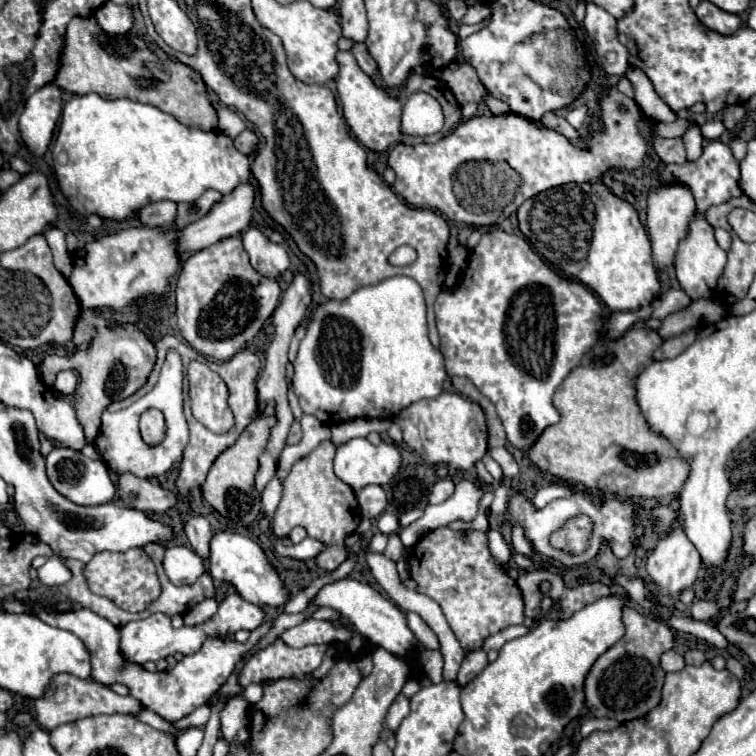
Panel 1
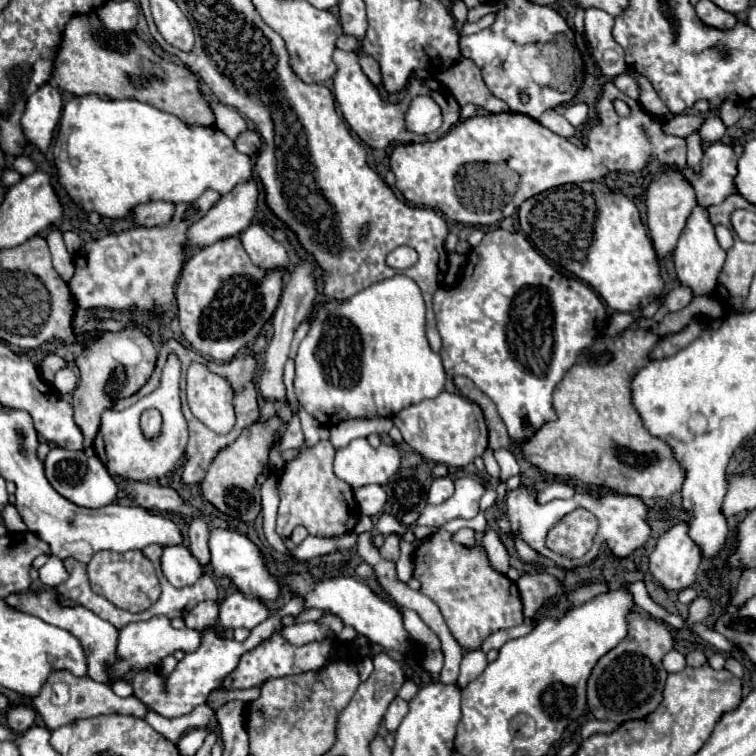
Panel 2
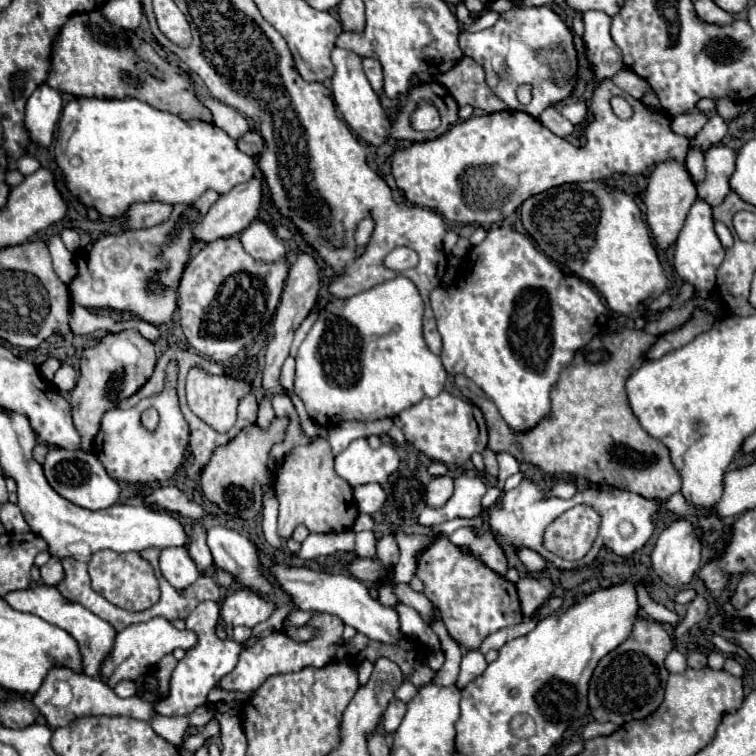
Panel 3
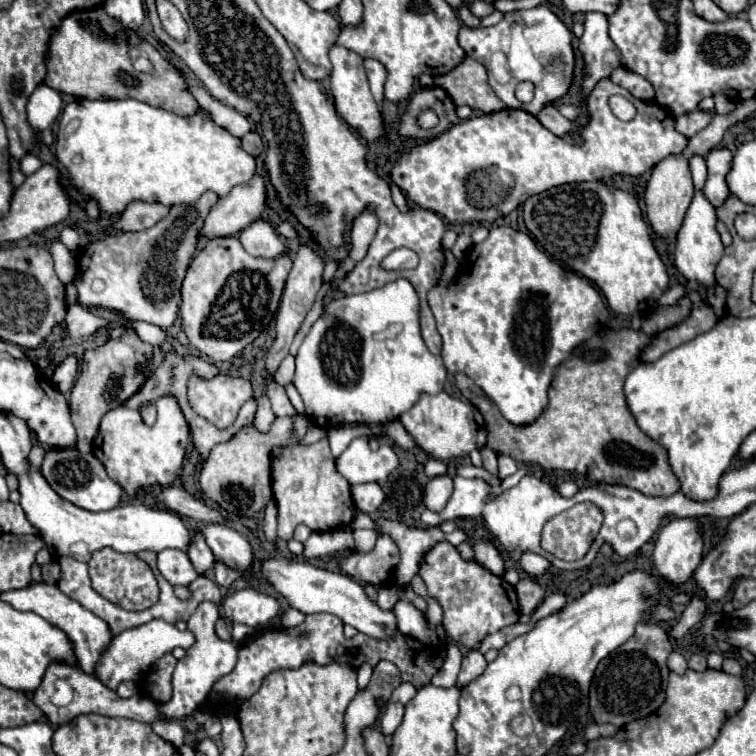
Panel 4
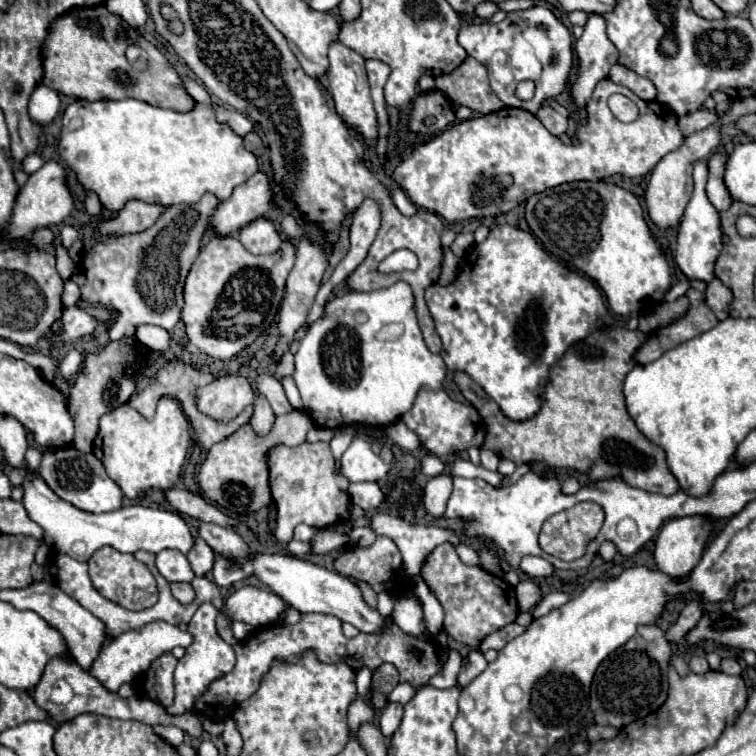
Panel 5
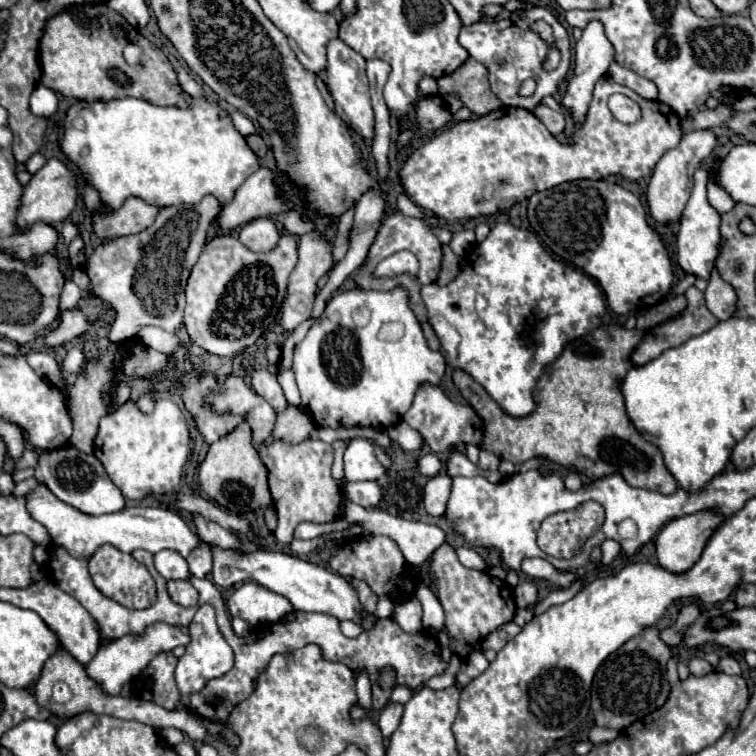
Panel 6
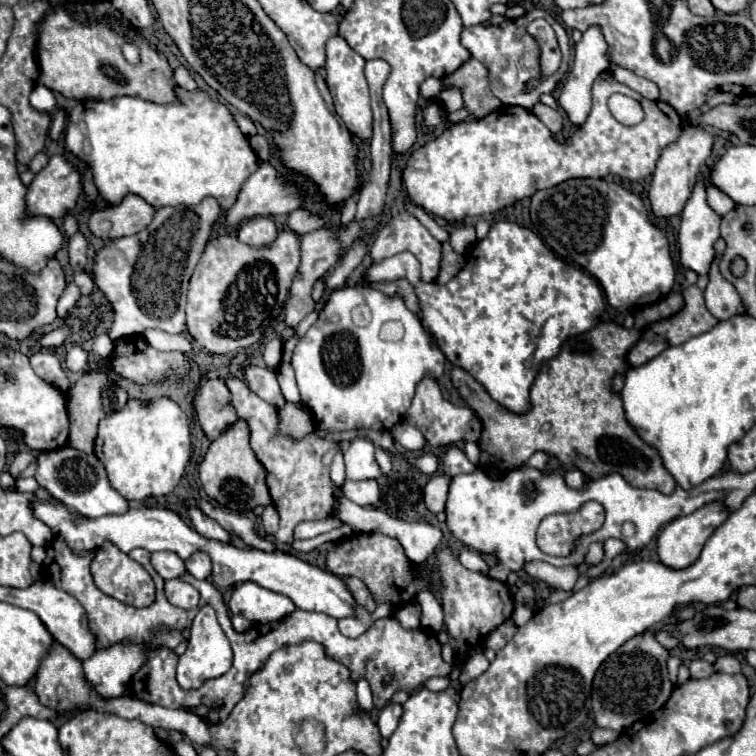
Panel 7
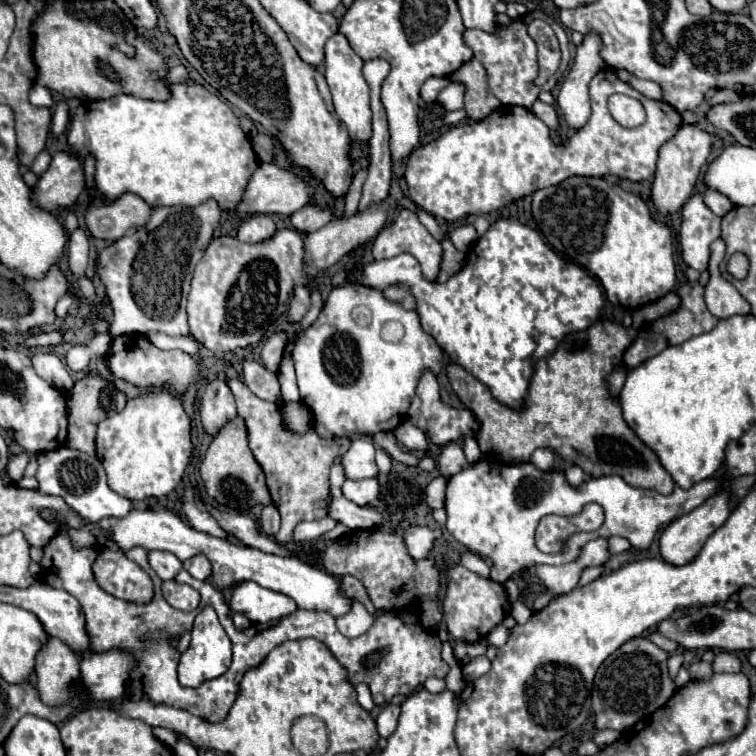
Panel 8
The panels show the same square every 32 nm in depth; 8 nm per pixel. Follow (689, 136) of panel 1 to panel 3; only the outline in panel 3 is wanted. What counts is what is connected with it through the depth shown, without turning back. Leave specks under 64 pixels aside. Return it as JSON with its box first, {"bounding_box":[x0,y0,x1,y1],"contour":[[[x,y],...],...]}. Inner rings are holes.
{"bounding_box":[686,140,704,182],"contour":[[[690,140],[690,148],[688,148],[688,156],[686,156],[686,168],[692,176],[692,180],[700,182],[704,178],[704,154],[700,148],[696,148]]]}

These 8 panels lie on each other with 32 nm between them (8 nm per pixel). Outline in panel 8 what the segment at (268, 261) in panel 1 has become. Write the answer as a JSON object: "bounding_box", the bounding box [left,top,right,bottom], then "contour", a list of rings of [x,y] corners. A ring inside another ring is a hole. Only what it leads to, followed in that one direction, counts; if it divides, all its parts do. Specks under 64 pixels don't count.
{"bounding_box":[238,214,276,244],"contour":[[[258,214],[258,216],[246,218],[238,226],[238,240],[248,242],[248,244],[258,244],[260,240],[270,240],[274,232],[276,232],[274,220],[266,214]]]}

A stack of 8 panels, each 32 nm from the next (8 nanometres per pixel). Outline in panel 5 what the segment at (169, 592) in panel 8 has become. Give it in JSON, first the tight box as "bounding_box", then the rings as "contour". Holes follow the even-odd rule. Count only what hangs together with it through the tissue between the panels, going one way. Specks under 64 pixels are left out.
{"bounding_box":[170,584,194,604],"contour":[[[170,584],[170,586],[172,586],[172,594],[178,602],[190,604],[194,600],[194,590],[190,584]]]}

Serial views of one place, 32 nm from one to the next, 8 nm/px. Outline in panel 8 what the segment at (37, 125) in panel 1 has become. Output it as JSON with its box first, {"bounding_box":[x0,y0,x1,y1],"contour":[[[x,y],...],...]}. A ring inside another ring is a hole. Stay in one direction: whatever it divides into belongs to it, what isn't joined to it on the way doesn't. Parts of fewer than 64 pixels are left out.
{"bounding_box":[30,84,54,108],"contour":[[[34,84],[32,90],[30,90],[30,104],[38,106],[38,108],[52,108],[54,106],[54,98],[52,98],[48,88],[44,88],[40,84]]]}

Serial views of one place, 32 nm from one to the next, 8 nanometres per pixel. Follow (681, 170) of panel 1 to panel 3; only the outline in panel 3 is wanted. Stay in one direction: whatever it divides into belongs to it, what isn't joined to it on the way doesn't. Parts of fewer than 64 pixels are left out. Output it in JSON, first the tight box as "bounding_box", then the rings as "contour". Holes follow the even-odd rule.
{"bounding_box":[696,144,736,204],"contour":[[[716,144],[704,152],[706,176],[696,184],[698,198],[708,204],[720,204],[730,192],[730,176],[734,172],[736,152],[724,144]]]}

